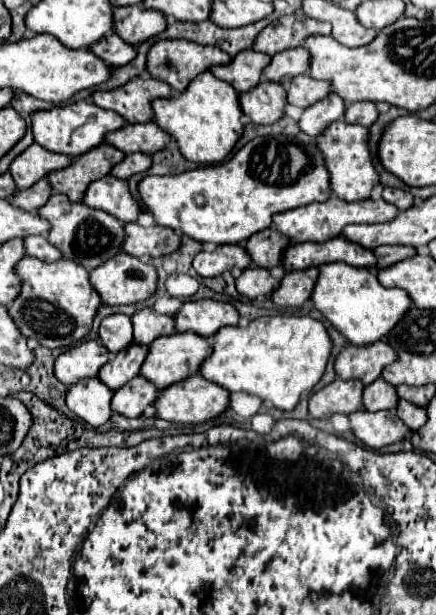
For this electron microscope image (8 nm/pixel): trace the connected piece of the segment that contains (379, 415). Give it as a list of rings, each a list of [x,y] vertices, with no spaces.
[[[366,409],[354,411],[348,415],[352,433],[368,447],[380,449],[384,445],[392,445],[402,441],[408,433],[408,427],[396,417],[394,411],[376,411],[370,413]]]

